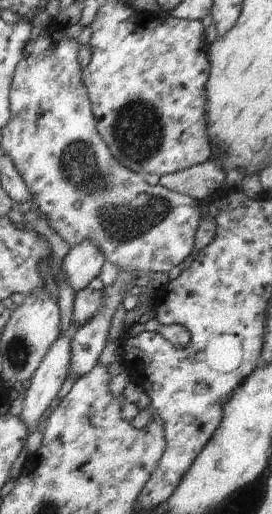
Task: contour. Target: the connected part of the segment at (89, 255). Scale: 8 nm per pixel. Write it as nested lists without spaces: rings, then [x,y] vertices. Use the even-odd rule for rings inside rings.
[[[85,240],[80,242],[79,246],[70,249],[64,257],[61,268],[73,292],[81,292],[87,288],[91,280],[99,276],[105,261],[105,256],[97,248],[97,244]]]

